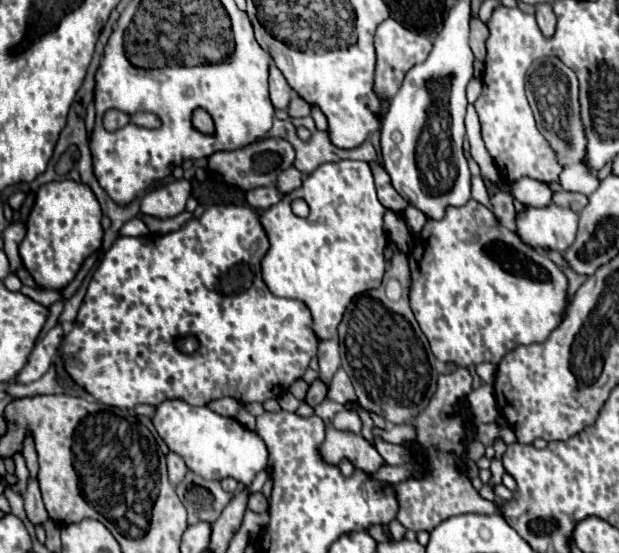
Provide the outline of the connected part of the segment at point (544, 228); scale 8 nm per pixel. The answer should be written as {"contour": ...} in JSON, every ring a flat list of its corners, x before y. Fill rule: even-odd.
{"contour":[[550,203,546,209,526,207,518,213,516,233,526,245,566,251,576,237,576,213]]}

